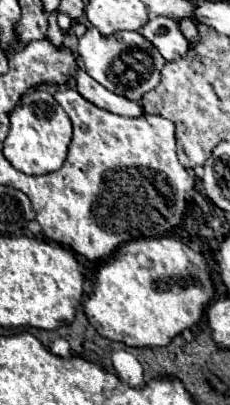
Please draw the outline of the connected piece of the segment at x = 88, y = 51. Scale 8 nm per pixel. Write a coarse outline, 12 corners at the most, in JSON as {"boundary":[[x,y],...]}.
{"boundary":[[143,34],[79,38],[79,60],[99,84],[135,102],[165,66]]}

